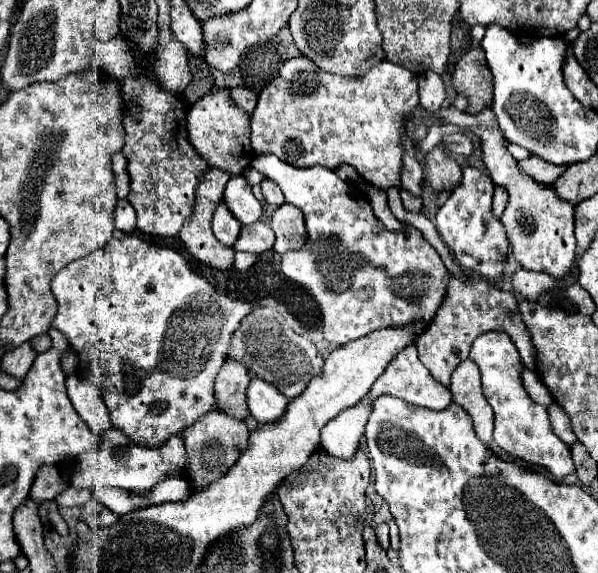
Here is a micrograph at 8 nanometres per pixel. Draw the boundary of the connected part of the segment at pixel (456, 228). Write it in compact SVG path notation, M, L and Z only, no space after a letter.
M465 167L461 185L451 193L451 197L445 201L445 205L437 211L435 227L437 227L443 243L453 251L455 261L463 269L479 273L481 277L485 277L489 281L495 281L503 275L509 241L507 241L501 221L491 211L491 199L493 199L491 179L475 167Z

